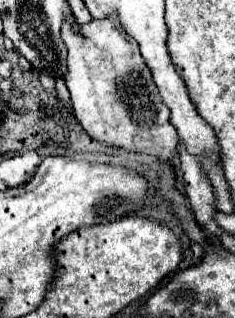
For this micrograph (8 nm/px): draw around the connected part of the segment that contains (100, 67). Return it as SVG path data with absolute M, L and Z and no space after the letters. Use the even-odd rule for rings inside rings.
M117 17L91 21L89 25L63 25L63 41L69 49L65 83L71 91L73 115L85 133L105 145L133 153L155 155L159 163L177 165L177 131L169 123L169 109L161 103L151 71L145 65L139 45L127 37Z

